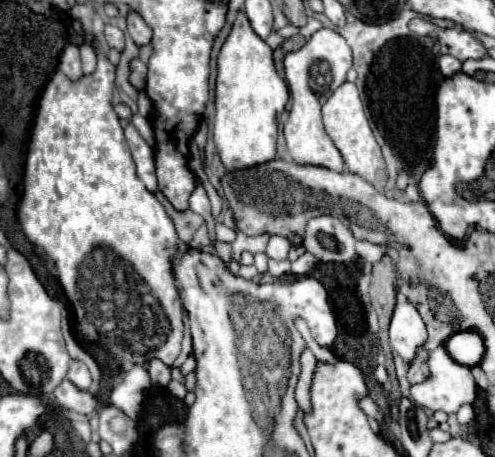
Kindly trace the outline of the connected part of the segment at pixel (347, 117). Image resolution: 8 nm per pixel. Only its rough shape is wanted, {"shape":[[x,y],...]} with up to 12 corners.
{"shape":[[354,83],[322,107],[350,173],[378,191],[388,179]]}

